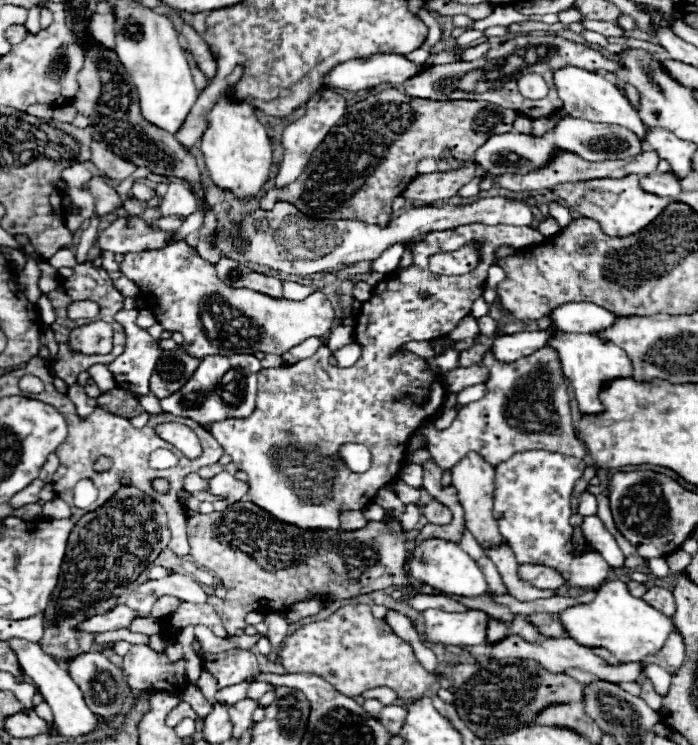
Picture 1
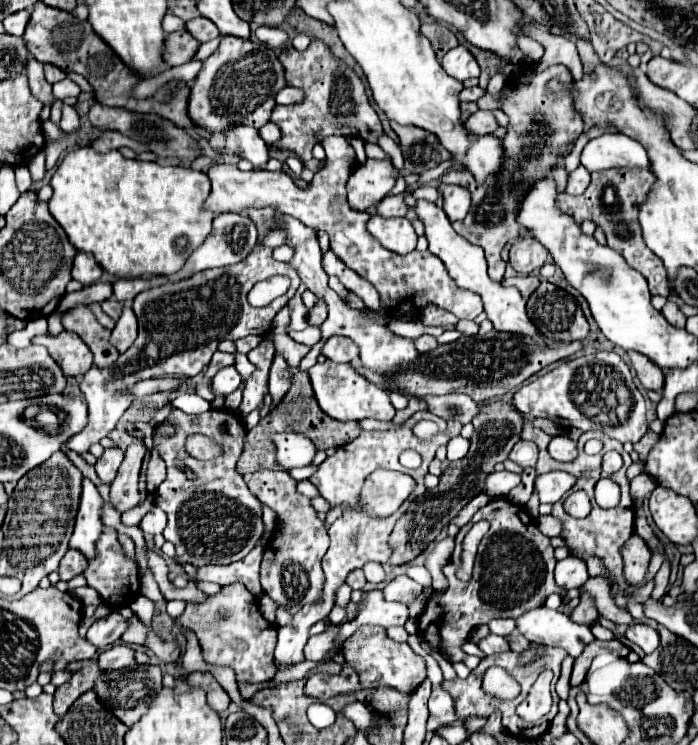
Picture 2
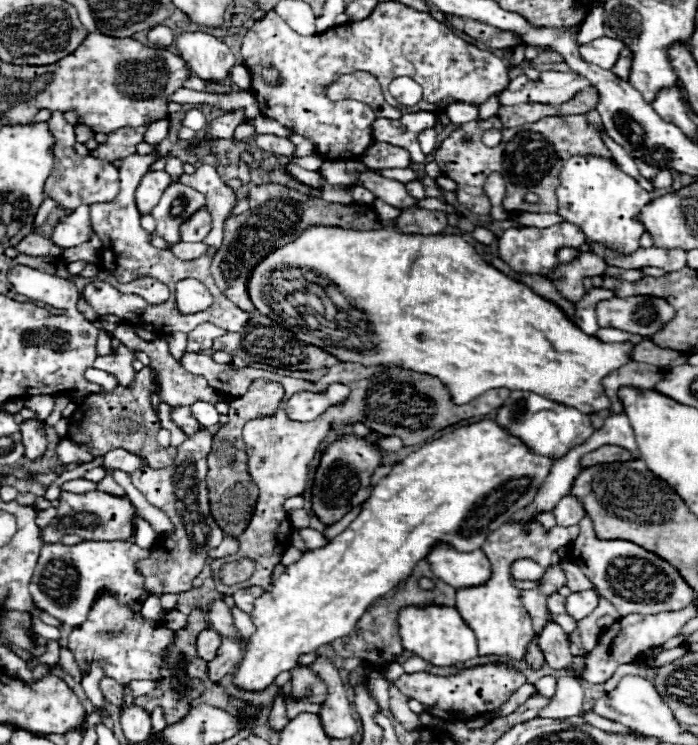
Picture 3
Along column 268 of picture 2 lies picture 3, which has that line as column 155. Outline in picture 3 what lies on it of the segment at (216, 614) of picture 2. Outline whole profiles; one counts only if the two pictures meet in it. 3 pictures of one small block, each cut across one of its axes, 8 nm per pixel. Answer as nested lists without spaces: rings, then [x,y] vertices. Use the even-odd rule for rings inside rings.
[[[108,592],[98,598],[88,614],[86,624],[78,626],[70,634],[68,648],[76,656],[76,662],[84,672],[88,672],[88,662],[100,660],[106,676],[128,684],[132,680],[158,680],[162,652],[172,642],[174,632],[164,628],[160,622],[144,622],[140,614],[132,612],[128,606],[118,606],[114,596]]]

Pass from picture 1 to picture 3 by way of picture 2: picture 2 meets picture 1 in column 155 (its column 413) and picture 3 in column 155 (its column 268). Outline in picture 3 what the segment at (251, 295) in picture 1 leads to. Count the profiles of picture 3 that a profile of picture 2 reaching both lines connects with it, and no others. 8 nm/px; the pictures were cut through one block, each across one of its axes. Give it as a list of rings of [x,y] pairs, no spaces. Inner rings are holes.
[[[166,170],[146,172],[136,188],[136,206],[140,214],[150,214],[152,208],[158,204],[162,192],[172,184],[172,178]]]

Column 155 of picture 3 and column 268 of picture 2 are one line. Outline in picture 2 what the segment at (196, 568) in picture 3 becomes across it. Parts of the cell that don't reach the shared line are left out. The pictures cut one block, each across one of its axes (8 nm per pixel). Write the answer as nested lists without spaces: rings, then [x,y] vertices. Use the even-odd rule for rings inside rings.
[[[258,470],[250,474],[246,482],[250,492],[278,514],[274,540],[268,542],[260,568],[260,584],[264,594],[280,606],[306,606],[310,602],[322,602],[324,572],[320,562],[328,550],[324,522],[316,516],[310,500],[296,492],[296,480],[286,470]]]

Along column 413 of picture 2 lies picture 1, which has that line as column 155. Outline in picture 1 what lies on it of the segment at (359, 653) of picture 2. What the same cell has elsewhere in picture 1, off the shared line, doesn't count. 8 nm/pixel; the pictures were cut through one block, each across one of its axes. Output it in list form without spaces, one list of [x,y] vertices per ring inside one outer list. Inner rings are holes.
[[[132,644],[122,660],[122,670],[132,690],[158,690],[178,696],[188,688],[186,660],[170,662],[164,652],[152,650],[148,644]]]

